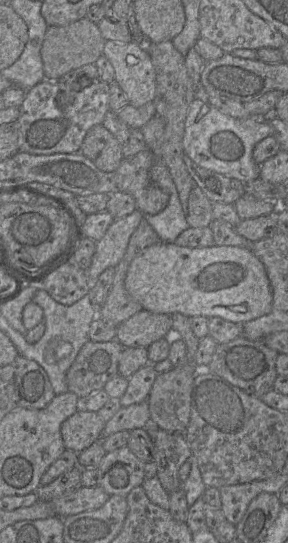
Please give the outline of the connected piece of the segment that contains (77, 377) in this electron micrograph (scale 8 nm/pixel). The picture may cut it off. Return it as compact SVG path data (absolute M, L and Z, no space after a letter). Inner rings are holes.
M116 339L86 342L66 373L68 390L80 399L102 390L111 378L118 375L122 349L123 346Z

